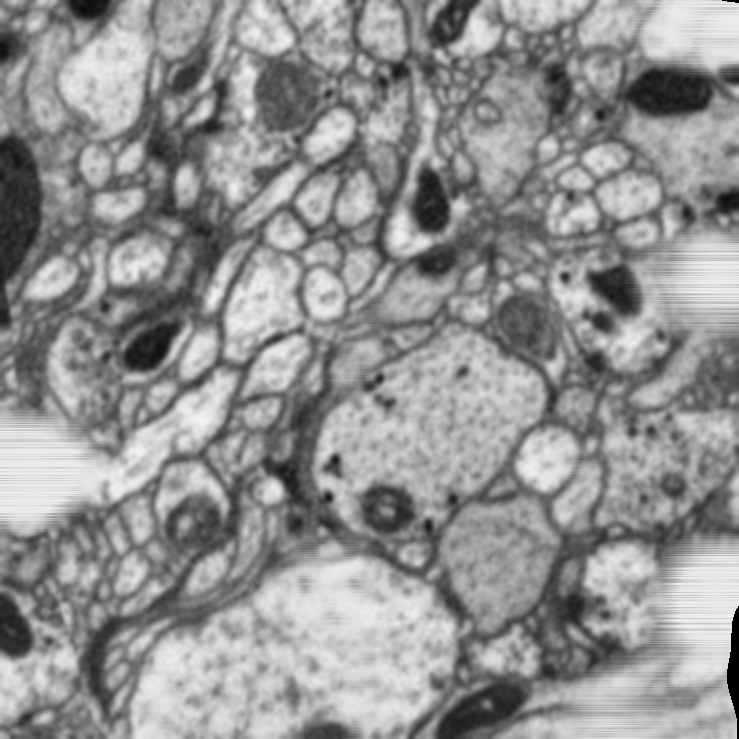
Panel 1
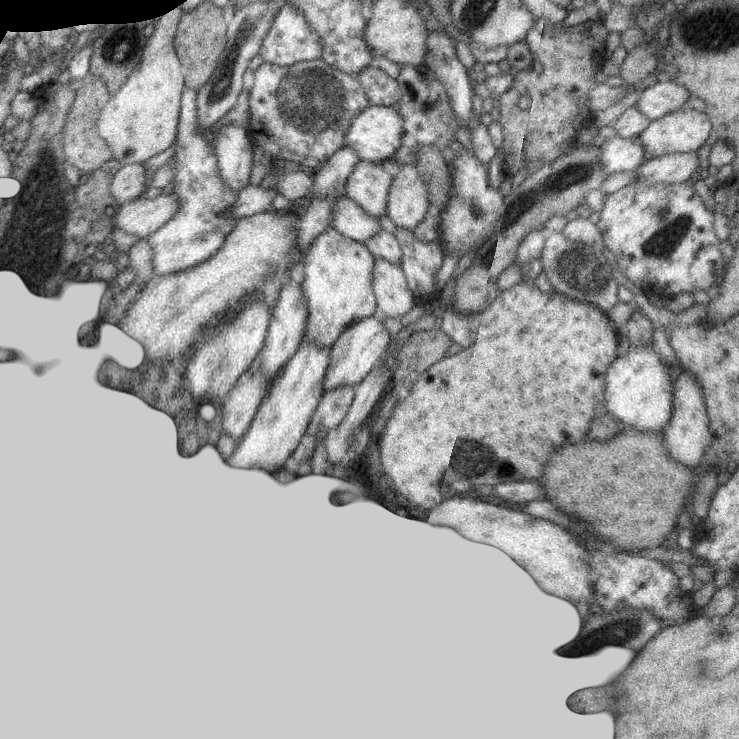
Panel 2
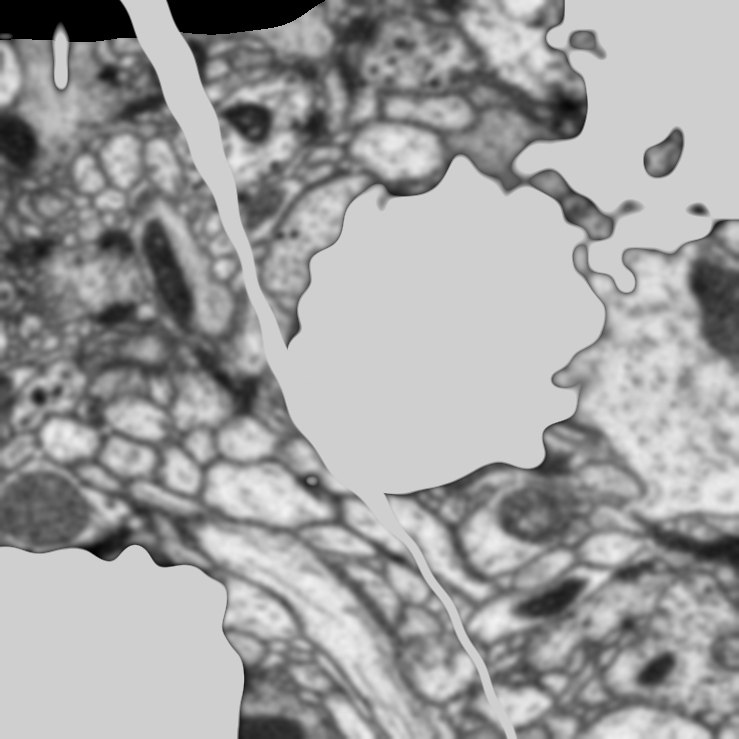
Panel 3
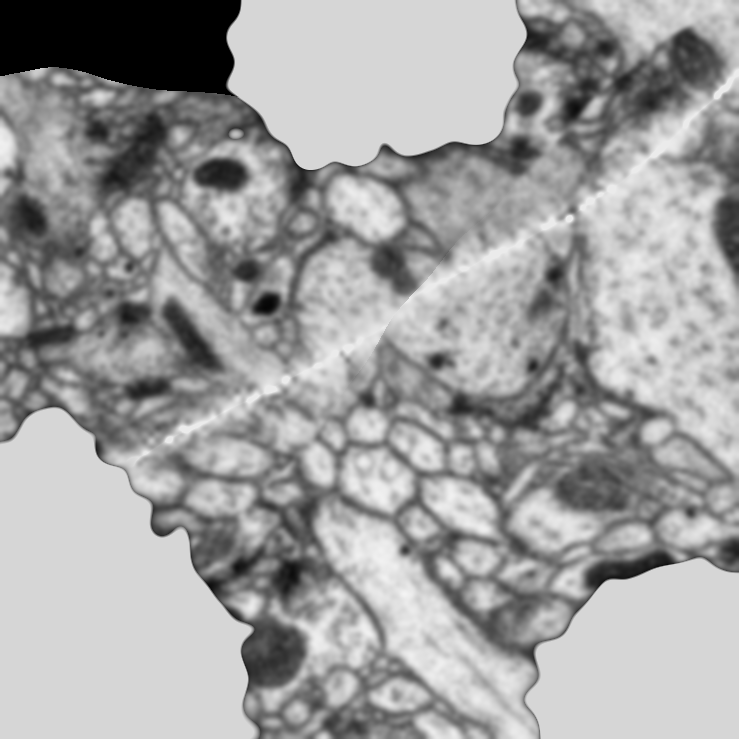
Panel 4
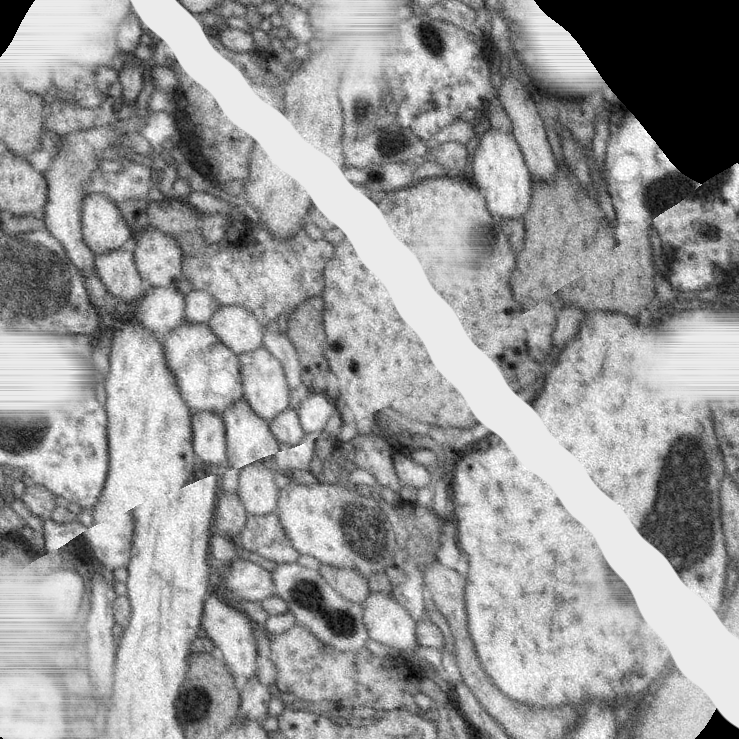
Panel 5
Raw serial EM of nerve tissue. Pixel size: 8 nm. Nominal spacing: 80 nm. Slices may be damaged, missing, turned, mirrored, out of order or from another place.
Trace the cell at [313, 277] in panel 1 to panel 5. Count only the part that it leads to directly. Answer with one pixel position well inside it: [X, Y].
[236, 328]

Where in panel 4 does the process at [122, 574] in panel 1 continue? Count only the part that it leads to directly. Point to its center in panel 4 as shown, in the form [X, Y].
[686, 529]

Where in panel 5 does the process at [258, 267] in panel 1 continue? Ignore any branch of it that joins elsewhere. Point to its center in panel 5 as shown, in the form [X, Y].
[207, 371]

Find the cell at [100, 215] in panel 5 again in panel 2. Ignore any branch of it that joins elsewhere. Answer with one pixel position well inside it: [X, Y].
[375, 134]

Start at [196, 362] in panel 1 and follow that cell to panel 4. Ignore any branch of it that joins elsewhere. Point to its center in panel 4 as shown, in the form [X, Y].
[413, 520]

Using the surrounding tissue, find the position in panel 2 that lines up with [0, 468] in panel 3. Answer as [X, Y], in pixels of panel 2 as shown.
[358, 66]

